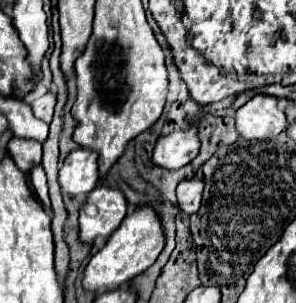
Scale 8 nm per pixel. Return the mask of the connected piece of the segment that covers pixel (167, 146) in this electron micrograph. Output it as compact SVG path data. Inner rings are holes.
M186 116L188 128L178 130L166 136L160 136L154 148L154 164L166 170L178 170L190 164L200 152L200 138L198 138L198 116Z

